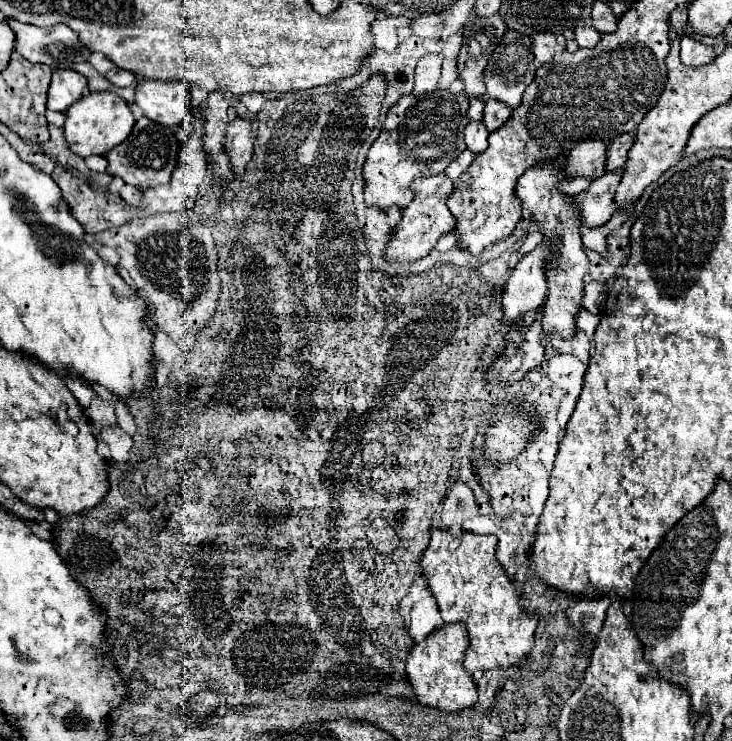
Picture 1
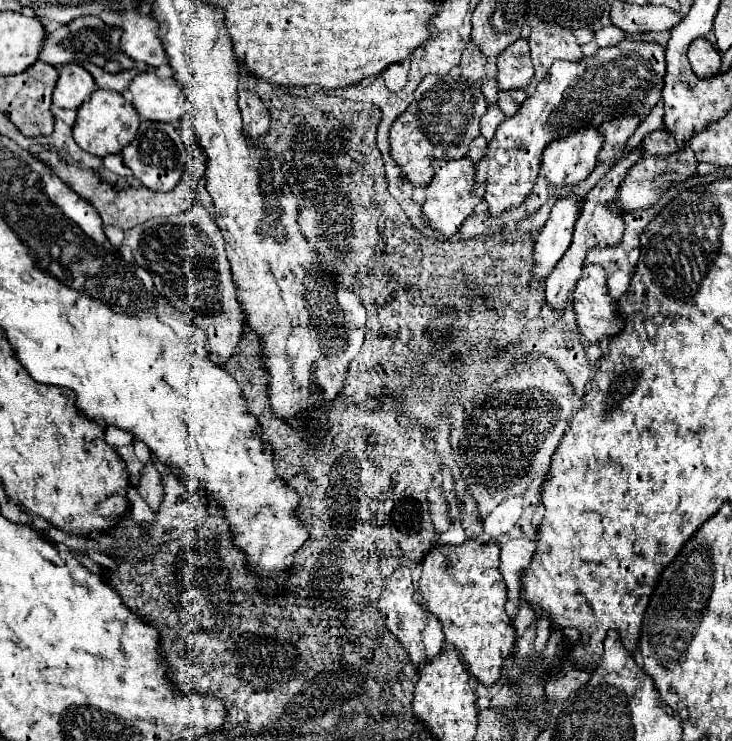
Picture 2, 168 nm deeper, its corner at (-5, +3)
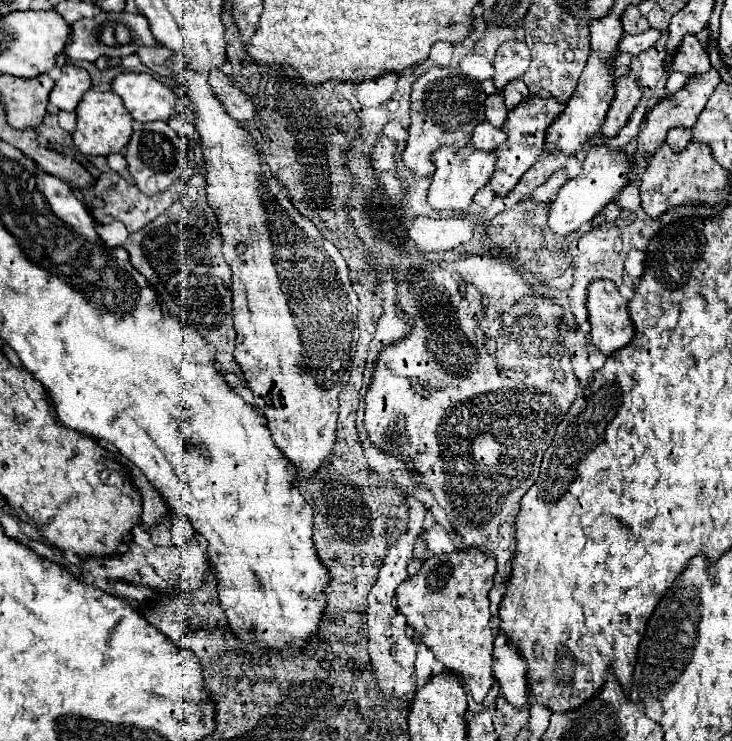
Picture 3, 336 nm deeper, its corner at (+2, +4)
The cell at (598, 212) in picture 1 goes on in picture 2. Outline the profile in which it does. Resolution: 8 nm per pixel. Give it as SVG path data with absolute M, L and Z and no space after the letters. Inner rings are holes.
M687 147L681 153L671 153L671 155L661 155L661 157L647 157L637 161L629 171L627 177L623 177L619 189L617 189L617 199L609 205L609 209L617 209L619 213L629 213L635 209L645 209L657 201L657 197L673 183L679 183L691 175L697 173L697 161L691 149Z

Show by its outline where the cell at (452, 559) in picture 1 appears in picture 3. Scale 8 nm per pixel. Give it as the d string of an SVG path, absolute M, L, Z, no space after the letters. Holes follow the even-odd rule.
M462 550L428 558L422 568L400 584L396 590L398 612L406 616L406 624L414 630L446 670L462 676L464 684L478 704L484 702L492 678L492 646L494 634L490 630L488 592L496 572L494 558L486 558L482 550Z

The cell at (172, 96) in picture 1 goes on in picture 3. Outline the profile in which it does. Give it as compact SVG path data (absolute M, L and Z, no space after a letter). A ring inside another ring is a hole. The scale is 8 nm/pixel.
M122 72L112 80L112 92L122 98L138 122L168 120L174 114L176 94L150 74Z

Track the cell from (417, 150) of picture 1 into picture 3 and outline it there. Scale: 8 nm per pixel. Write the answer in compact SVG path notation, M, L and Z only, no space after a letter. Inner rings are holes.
M432 68L420 76L412 86L412 106L410 116L412 124L408 128L408 144L402 154L406 168L418 176L432 176L434 162L432 154L446 144L464 146L472 140L472 130L476 124L484 122L484 100L486 94L480 88L480 82L466 76L456 68Z

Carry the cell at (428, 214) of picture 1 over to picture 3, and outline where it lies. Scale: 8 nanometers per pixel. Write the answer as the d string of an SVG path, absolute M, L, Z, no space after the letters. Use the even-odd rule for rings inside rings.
M444 146L438 152L434 152L434 164L436 172L432 176L432 184L428 190L428 202L436 210L454 210L454 212L464 212L470 204L474 194L488 184L494 172L494 162L496 162L496 152L484 152L474 146Z

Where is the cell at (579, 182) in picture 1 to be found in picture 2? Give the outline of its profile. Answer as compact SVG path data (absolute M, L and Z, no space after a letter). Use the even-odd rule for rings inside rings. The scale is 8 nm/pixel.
M661 100L655 107L653 107L646 119L640 123L634 134L629 138L624 155L631 152L633 148L640 143L643 137L647 135L647 133L663 128L663 115L664 105Z

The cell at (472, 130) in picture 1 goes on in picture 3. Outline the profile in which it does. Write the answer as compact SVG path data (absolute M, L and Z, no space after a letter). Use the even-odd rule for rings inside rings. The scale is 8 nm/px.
M492 94L486 98L486 120L496 126L496 128L502 128L502 124L506 122L506 116L508 116L508 110L506 110L506 104L504 104L504 98L502 94Z

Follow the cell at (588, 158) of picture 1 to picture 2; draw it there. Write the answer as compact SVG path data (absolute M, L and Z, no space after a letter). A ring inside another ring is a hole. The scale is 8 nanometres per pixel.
M625 115L625 117L619 117L615 121L605 121L599 127L599 133L603 135L603 147L597 155L597 159L603 163L619 161L619 157L623 157L625 143L633 135L637 125L639 125L639 117L635 117L635 115L633 117Z

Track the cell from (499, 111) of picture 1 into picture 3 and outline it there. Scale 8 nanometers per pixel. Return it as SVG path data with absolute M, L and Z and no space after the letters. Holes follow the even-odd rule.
M514 80L500 94L506 100L506 108L512 110L512 108L516 108L520 102L524 102L530 96L530 90L526 88L526 84L522 80Z

